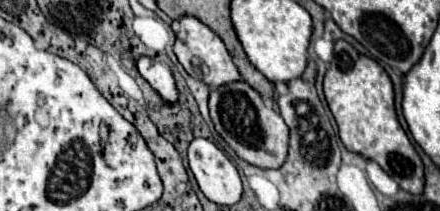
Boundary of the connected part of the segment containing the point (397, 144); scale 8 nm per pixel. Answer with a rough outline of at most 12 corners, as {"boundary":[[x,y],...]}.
{"boundary":[[334,43],[324,97],[348,151],[422,193],[388,73]]}

